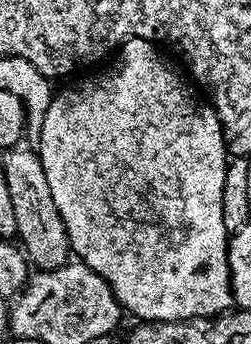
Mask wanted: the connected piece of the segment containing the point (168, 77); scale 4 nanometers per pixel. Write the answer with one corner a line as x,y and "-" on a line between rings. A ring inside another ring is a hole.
135,36
124,41
118,49
120,61
113,68
105,70
101,76
80,80
69,88
53,95
50,106
38,126
40,148
38,155
46,182
50,185
50,198
58,206
58,214
68,235
68,247
76,252
86,266
93,268
112,288
125,313
133,312
140,322
159,322
162,320
195,320
199,316
215,318
227,313
233,307
232,275
228,265
228,238
226,222
222,218
222,186
226,182
228,169
228,149
224,147
224,128
211,103
200,101
201,93
197,85
183,71
175,72
164,61
157,45
150,40

